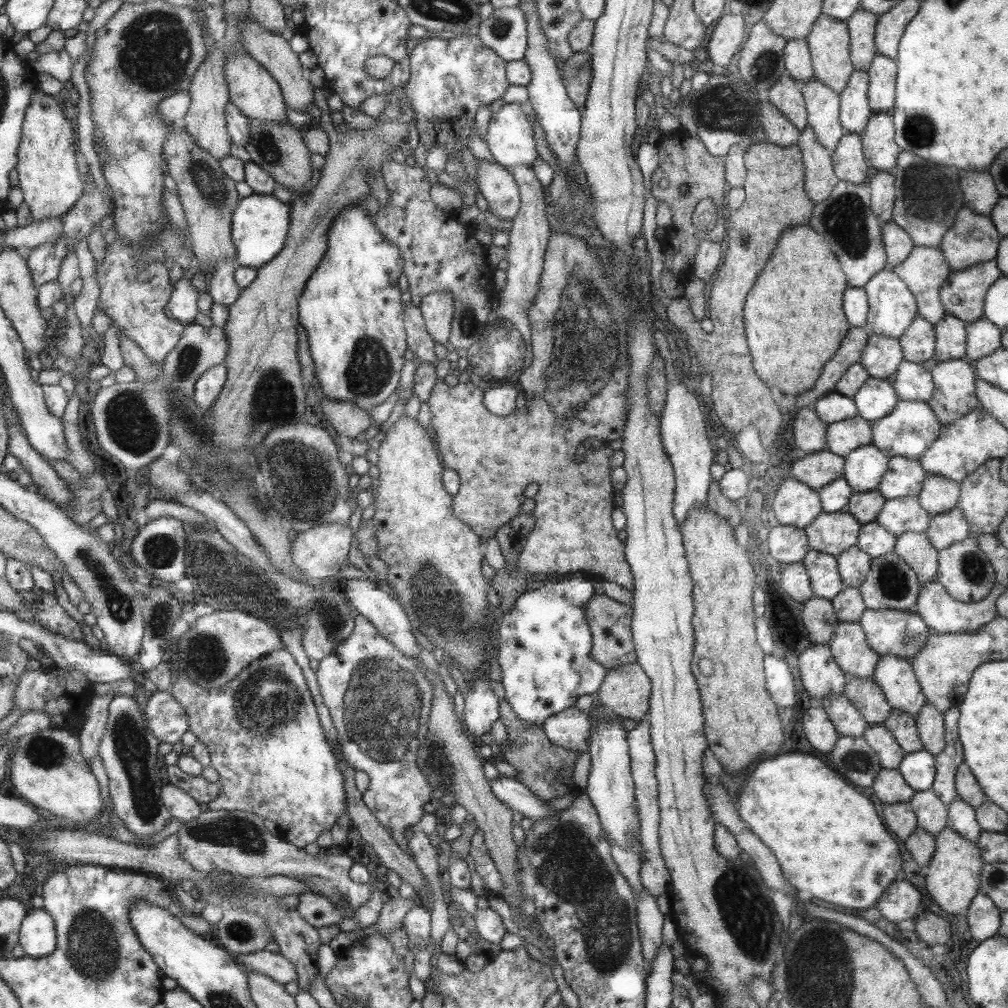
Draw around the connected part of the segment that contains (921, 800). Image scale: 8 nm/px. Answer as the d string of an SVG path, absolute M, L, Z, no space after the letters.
M933 789L915 792L909 802L916 811L918 826L937 836L949 826L949 807L943 803Z

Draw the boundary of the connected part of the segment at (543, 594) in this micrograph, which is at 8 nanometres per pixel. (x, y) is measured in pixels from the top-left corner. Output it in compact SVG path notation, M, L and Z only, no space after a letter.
M568 573L567 575L564 575L564 580L560 580L560 582L556 582L556 584L548 583L546 587L542 589L522 593L517 598L513 608L510 609L509 612L504 613L503 620L499 624L498 637L500 642L500 652L498 660L503 672L502 684L505 690L505 699L513 706L513 711L517 714L516 716L518 716L520 720L530 722L530 724L542 728L550 717L575 706L575 702L580 696L584 696L584 694L595 696L597 690L601 688L608 669L593 658L593 633L585 615L585 604L597 594L597 590L599 590L598 585L590 582L590 580L586 580L582 574Z

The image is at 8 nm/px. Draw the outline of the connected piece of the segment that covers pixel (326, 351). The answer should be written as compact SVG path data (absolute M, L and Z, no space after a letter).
M362 204L349 206L340 212L329 230L328 243L325 256L309 278L300 298L297 308L300 324L308 333L315 375L325 396L350 401L361 409L371 410L398 388L400 370L404 366L406 334L398 278L404 271L405 259L401 250L381 234L377 223L373 222L371 214Z

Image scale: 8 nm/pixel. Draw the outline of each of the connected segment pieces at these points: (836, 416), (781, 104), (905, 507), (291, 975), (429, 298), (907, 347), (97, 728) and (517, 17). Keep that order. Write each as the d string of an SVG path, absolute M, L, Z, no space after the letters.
M836 392L820 397L812 407L826 424L846 421L859 415L855 400Z
M786 75L768 92L768 100L797 127L803 131L808 125L808 108L800 84Z
M905 497L888 500L876 521L890 534L900 536L910 531L925 533L931 520L929 511L921 506L917 497Z
M266 950L252 952L252 954L236 955L243 966L256 971L272 981L286 985L298 980L298 970L284 955L266 952Z
M432 292L421 298L420 305L427 331L434 342L446 344L452 336L454 298L447 292Z
M918 315L913 324L906 329L904 336L899 338L899 343L904 352L904 360L926 364L934 356L934 324Z
M115 693L94 697L86 708L86 723L80 732L85 757L88 761L101 756L101 744L106 736Z
M520 6L496 8L490 18L481 21L477 35L483 39L486 46L506 59L506 62L523 59L528 48L528 16Z

